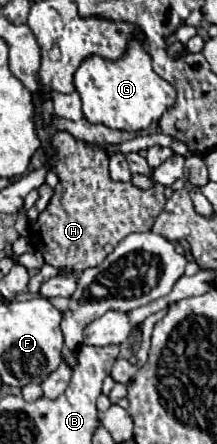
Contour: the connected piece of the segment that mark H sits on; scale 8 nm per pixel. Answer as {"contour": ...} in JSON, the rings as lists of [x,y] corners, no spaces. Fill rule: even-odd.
{"contour":[[[55,130],[45,156],[59,184],[53,190],[47,210],[29,226],[29,240],[33,248],[43,252],[45,262],[51,266],[67,266],[75,274],[99,266],[125,236],[151,230],[155,218],[163,212],[167,202],[163,186],[155,184],[149,190],[141,190],[131,182],[111,180],[105,146],[87,146],[87,142],[75,142],[71,134]]]}

